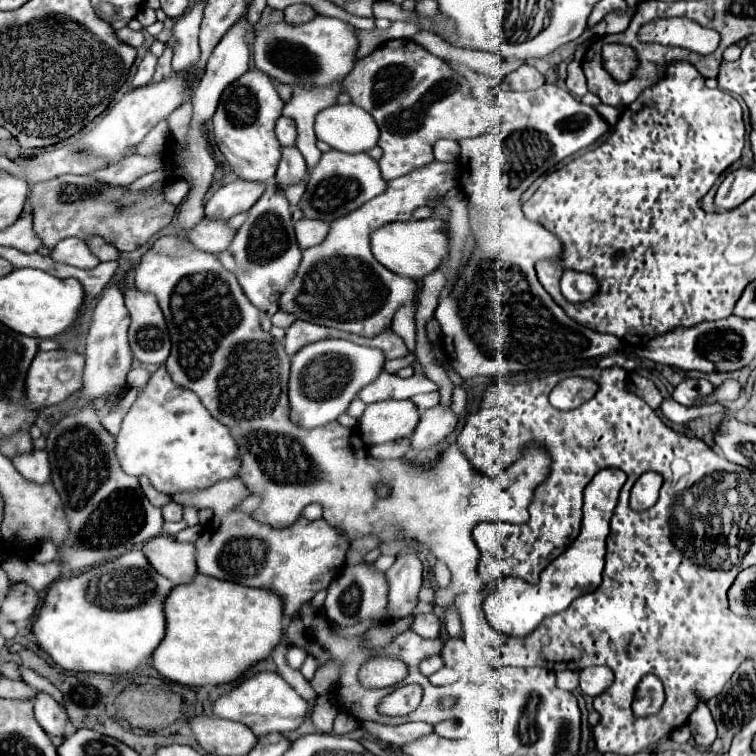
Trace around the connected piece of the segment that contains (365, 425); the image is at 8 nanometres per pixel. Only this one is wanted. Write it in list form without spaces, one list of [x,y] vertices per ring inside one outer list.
[[[379,401],[367,405],[359,421],[359,431],[367,445],[377,445],[409,437],[417,423],[419,411],[413,401]]]

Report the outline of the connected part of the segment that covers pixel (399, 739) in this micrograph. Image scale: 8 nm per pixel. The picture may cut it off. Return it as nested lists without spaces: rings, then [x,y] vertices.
[[[361,721],[361,723],[365,725],[365,729],[371,735],[375,735],[381,741],[387,741],[391,745],[399,745],[399,747],[407,745],[407,743],[413,743],[419,737],[425,737],[425,735],[433,733],[433,725],[427,725],[427,723],[403,723],[403,725],[397,725],[397,727],[369,723],[369,721]]]

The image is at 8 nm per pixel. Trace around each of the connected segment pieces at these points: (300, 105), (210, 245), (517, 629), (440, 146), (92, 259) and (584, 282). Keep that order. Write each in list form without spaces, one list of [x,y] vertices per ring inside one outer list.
[[[341,81],[331,83],[329,87],[293,87],[293,97],[285,103],[283,115],[291,117],[297,123],[297,149],[303,153],[305,161],[307,161],[307,171],[311,171],[319,157],[321,151],[317,149],[315,141],[315,131],[313,131],[313,123],[315,123],[315,115],[325,109],[331,107],[333,103],[337,103],[337,97],[343,93],[343,85]]]
[[[203,217],[191,231],[187,231],[187,237],[197,249],[217,255],[229,247],[235,237],[235,229],[231,229],[227,221]]]
[[[612,468],[602,469],[593,477],[593,481],[585,489],[583,527],[579,537],[563,555],[549,563],[549,567],[541,573],[541,583],[531,585],[523,579],[503,579],[501,585],[487,595],[483,610],[491,627],[511,637],[525,637],[533,633],[545,617],[565,611],[573,599],[599,587],[605,563],[605,533],[609,533],[609,521],[626,479],[623,471]]]
[[[437,141],[433,145],[433,153],[437,161],[457,161],[459,143],[457,141]]]
[[[67,237],[57,243],[57,247],[51,249],[51,255],[55,261],[73,265],[73,267],[97,267],[99,259],[89,251],[83,239],[79,237]]]
[[[565,269],[563,279],[567,279],[569,285],[573,285],[573,295],[584,295],[584,300],[588,300],[595,295],[595,291],[599,287],[595,277],[587,275],[587,273],[579,273],[575,269],[571,269],[571,271]]]

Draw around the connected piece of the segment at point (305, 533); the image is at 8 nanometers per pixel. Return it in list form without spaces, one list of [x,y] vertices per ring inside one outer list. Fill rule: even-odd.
[[[235,477],[219,481],[207,489],[171,495],[171,499],[181,505],[197,505],[213,511],[211,523],[195,543],[199,571],[215,579],[273,591],[281,597],[283,613],[289,619],[305,601],[311,601],[319,589],[329,587],[329,583],[341,573],[349,543],[335,527],[329,527],[325,519],[307,521],[301,517],[293,527],[285,529],[261,525],[249,513],[235,511],[235,505],[239,505],[247,495],[249,491],[241,479]]]

